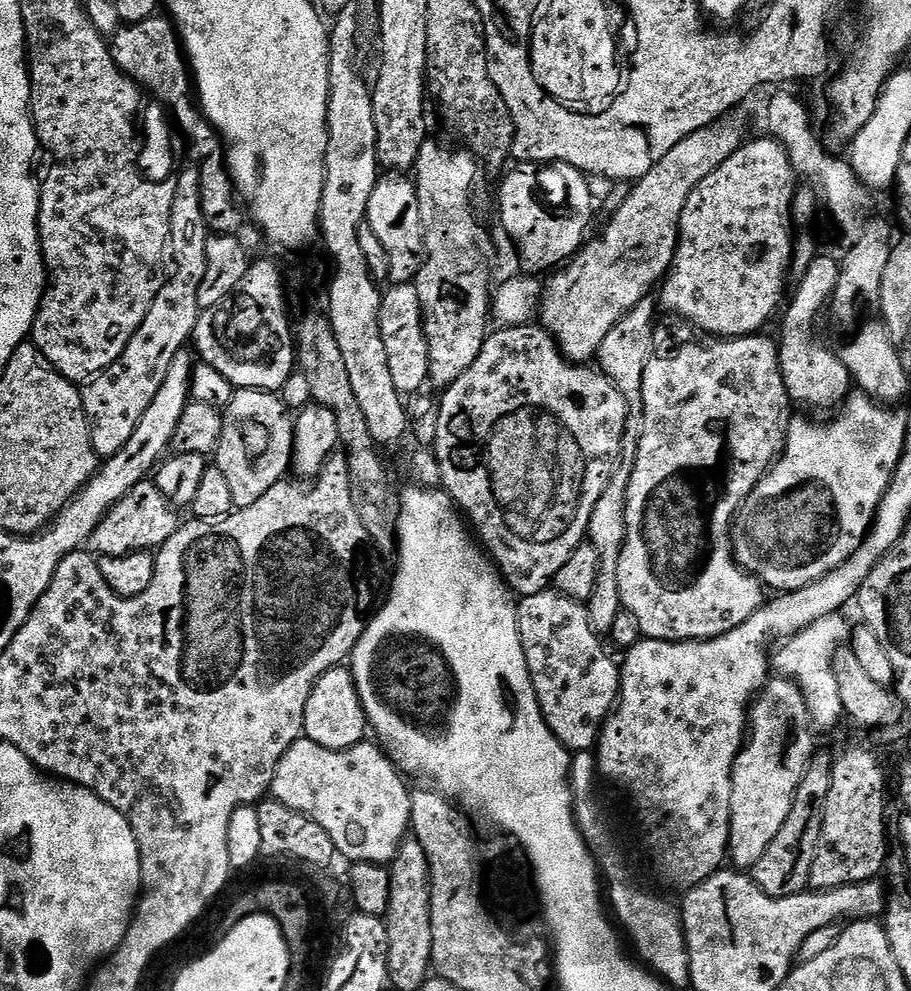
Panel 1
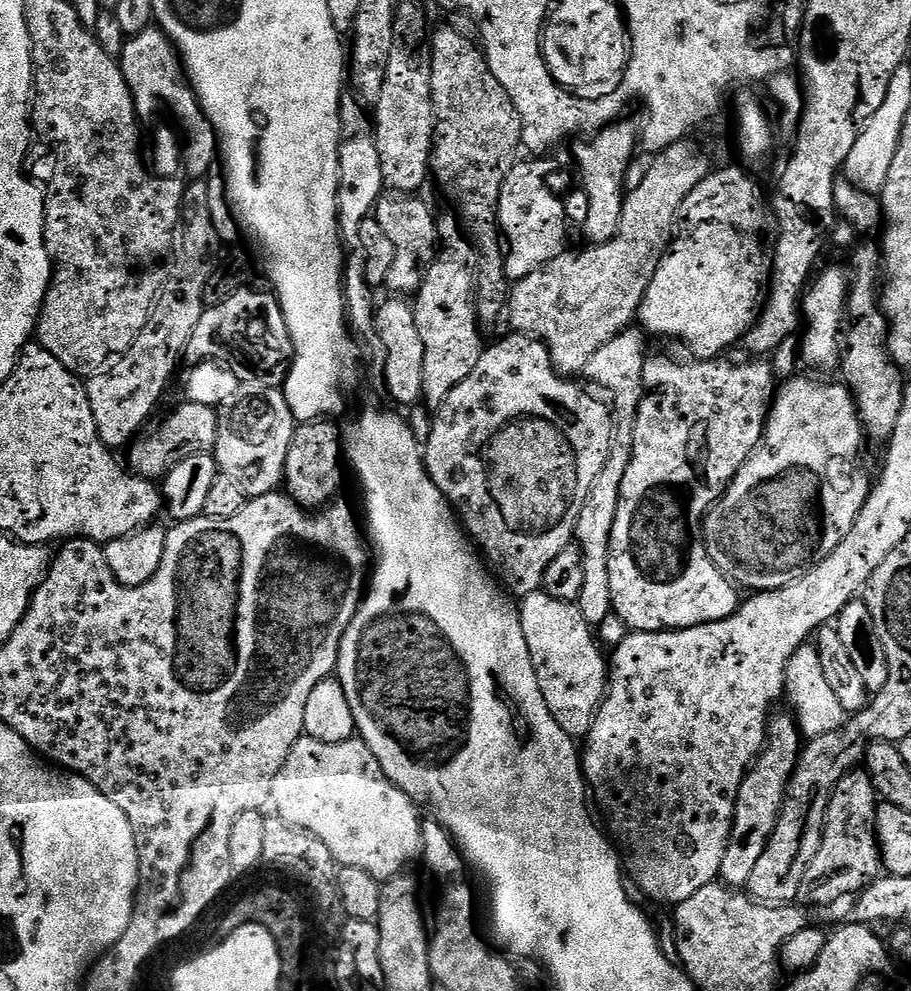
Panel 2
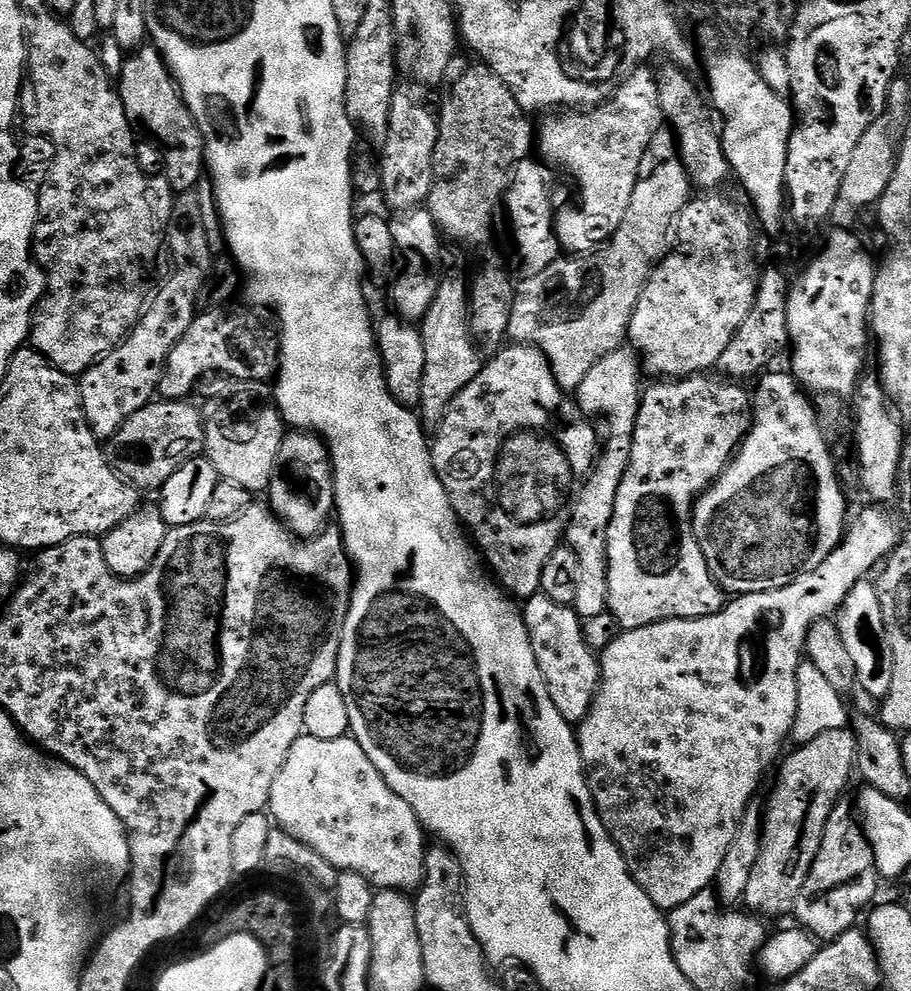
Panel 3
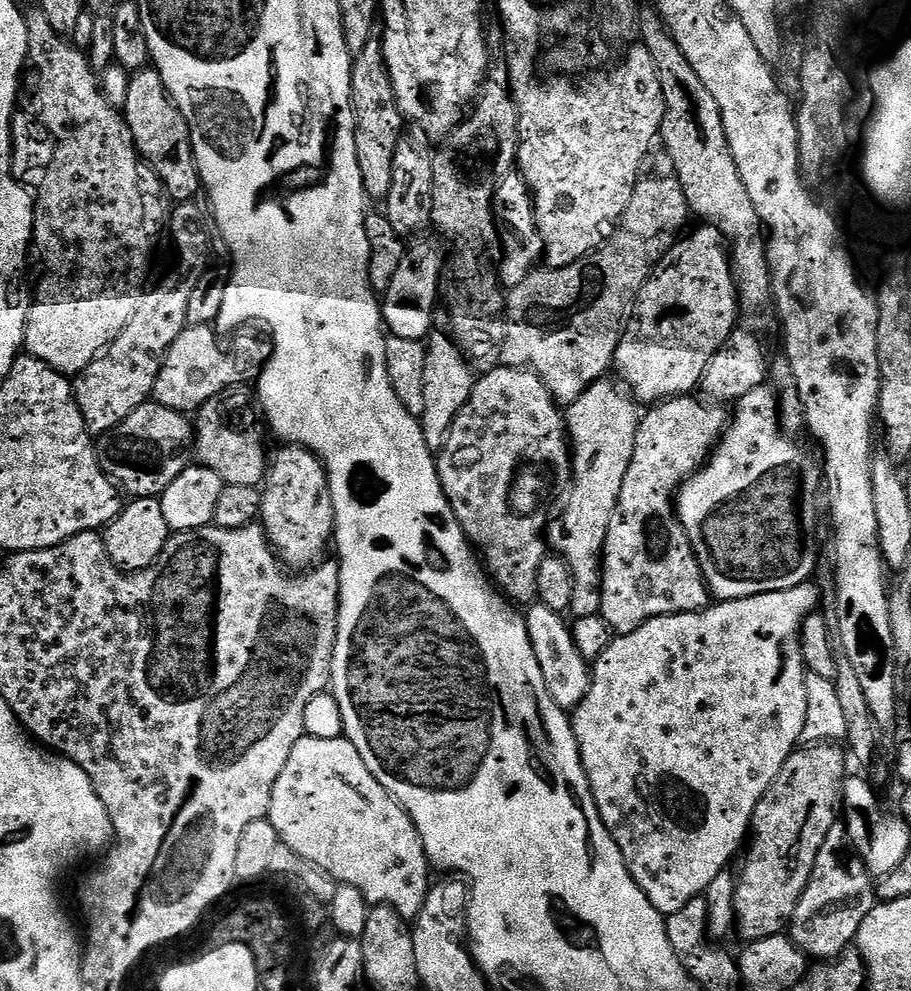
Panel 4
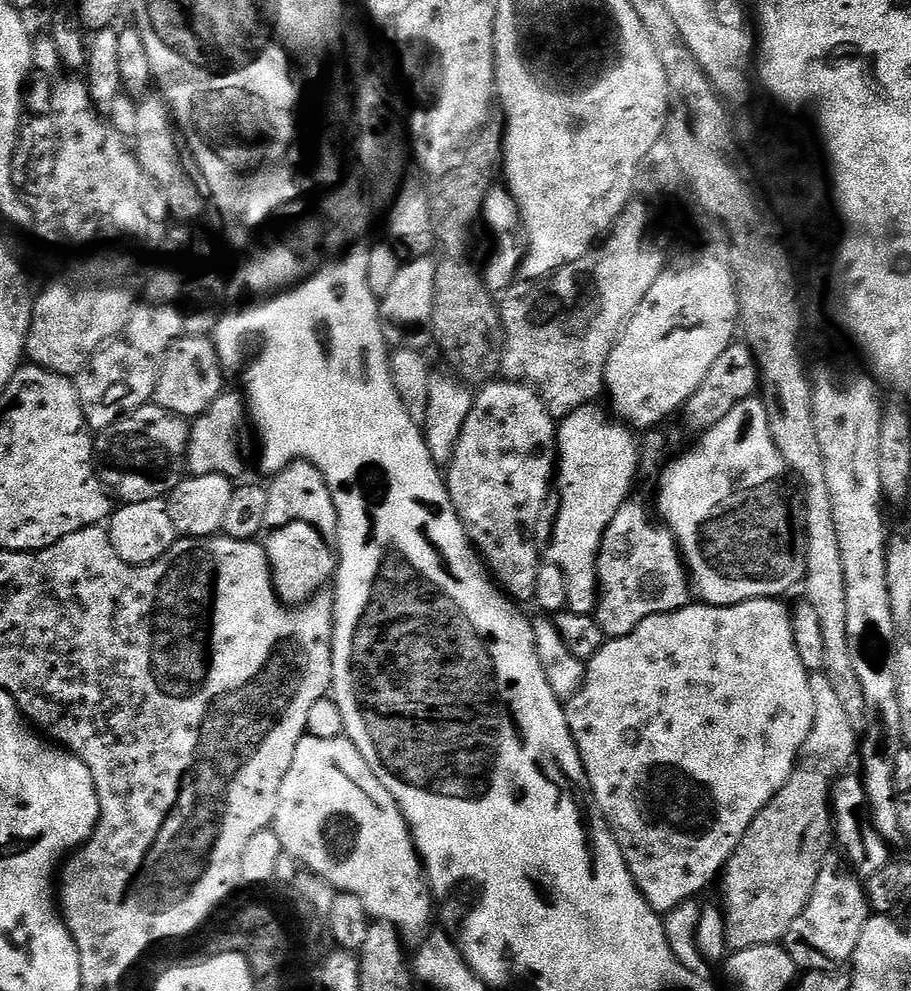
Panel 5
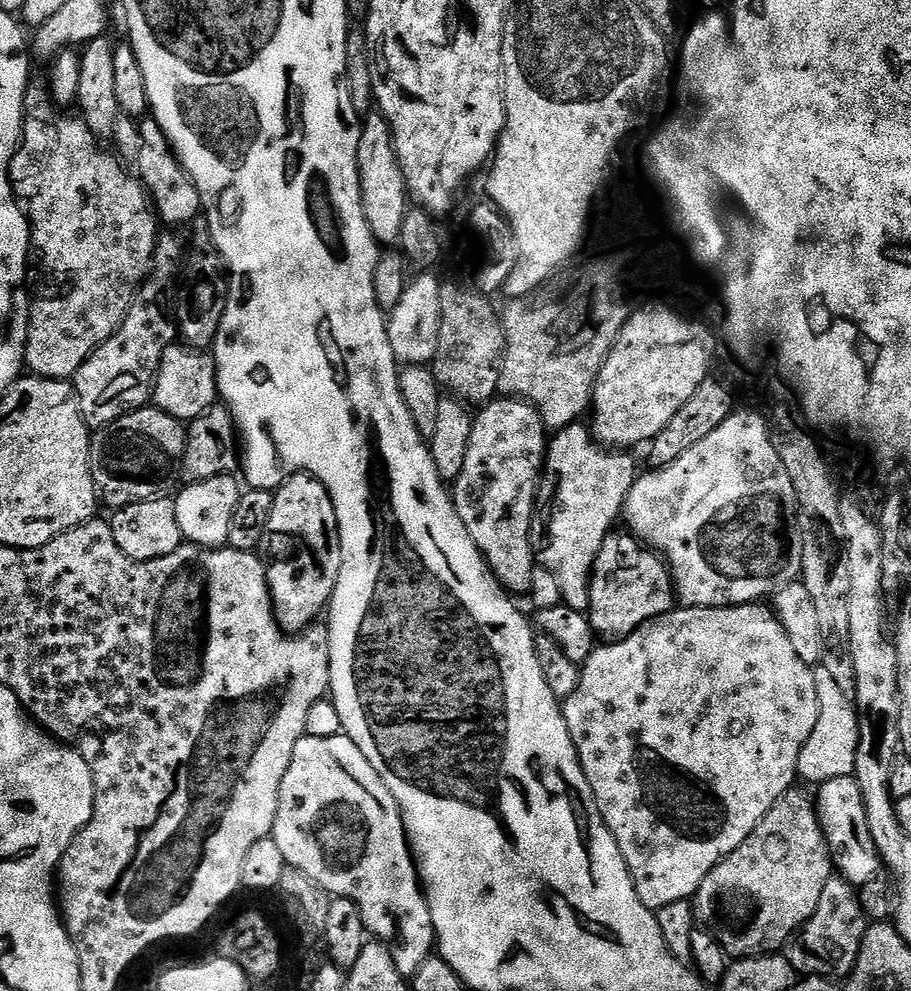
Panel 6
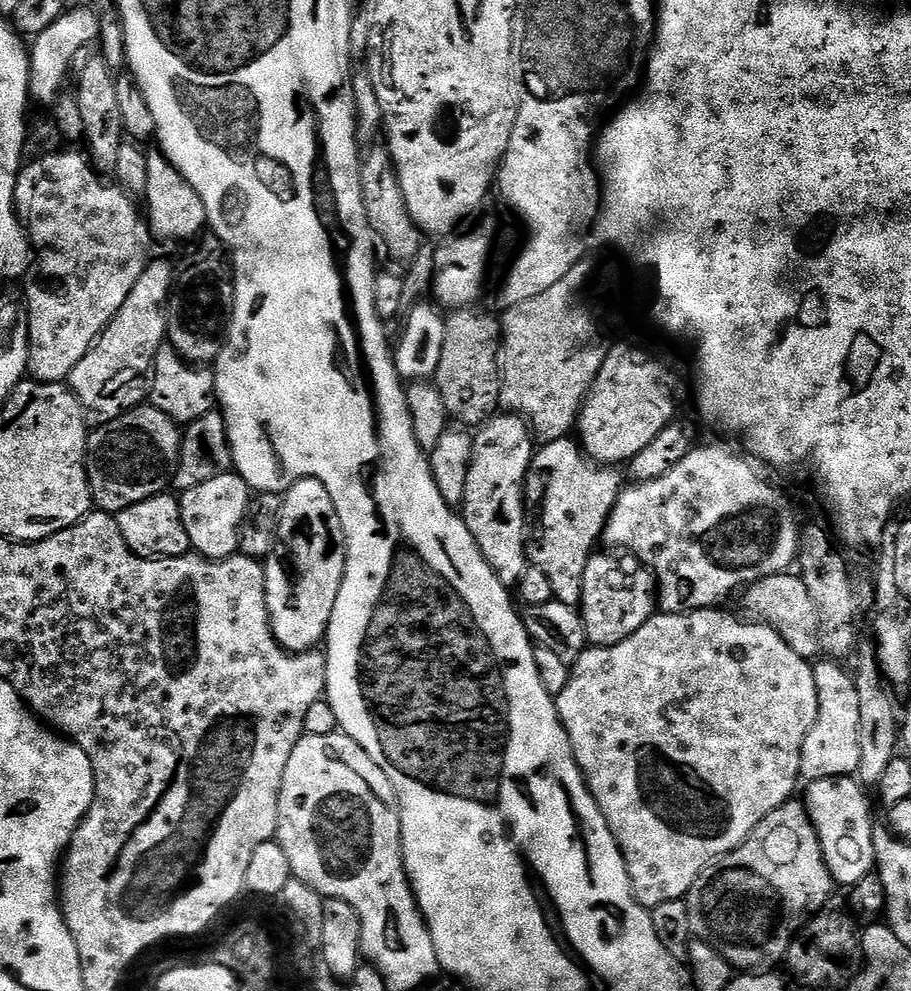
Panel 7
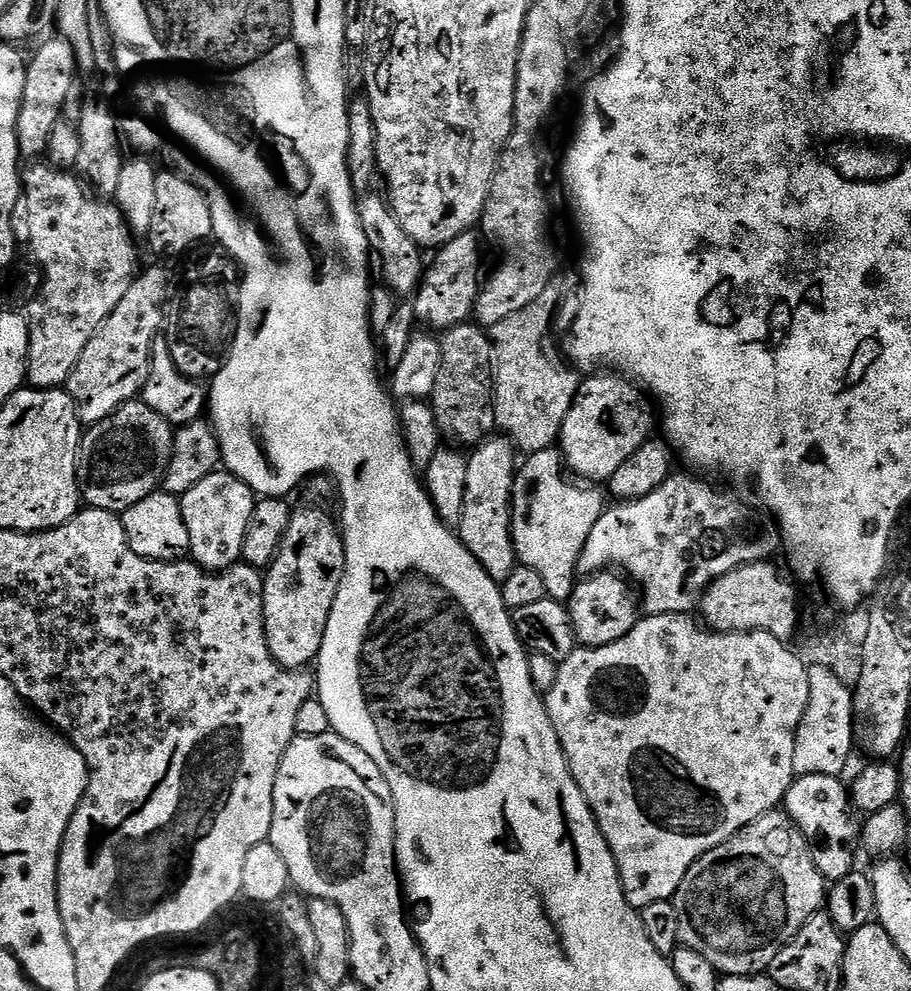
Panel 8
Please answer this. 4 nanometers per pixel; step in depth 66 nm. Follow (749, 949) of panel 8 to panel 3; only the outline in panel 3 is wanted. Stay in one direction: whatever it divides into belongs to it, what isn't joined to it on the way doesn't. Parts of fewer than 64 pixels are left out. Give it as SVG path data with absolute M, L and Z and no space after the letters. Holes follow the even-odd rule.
M847 727L826 730L813 741L792 750L779 761L780 773L776 776L768 808L766 804L762 812L760 853L743 898L743 903L749 904L747 907L753 913L764 918L784 916L787 912L789 915L795 909L798 890L802 890L818 846L822 846L826 818L830 818L832 807L841 803L840 791L856 772L856 734Z

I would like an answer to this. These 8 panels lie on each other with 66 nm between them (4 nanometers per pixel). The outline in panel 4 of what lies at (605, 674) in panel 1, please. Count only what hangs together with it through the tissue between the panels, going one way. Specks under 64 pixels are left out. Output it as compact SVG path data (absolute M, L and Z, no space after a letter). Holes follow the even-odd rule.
M539 602L527 609L524 621L530 634L530 646L534 646L534 658L538 658L538 666L542 666L542 678L546 678L546 690L550 690L550 698L558 707L574 710L586 698L592 685L592 670L589 661L582 658L578 646L574 644L569 621L550 606Z

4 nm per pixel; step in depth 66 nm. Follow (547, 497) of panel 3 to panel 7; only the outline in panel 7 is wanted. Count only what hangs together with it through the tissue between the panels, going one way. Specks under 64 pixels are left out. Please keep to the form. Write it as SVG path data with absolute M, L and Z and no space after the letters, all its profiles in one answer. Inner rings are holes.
M515 414L497 415L475 433L474 459L466 478L466 494L460 512L487 564L507 588L515 587L528 567L524 476L533 455L534 437L527 423Z

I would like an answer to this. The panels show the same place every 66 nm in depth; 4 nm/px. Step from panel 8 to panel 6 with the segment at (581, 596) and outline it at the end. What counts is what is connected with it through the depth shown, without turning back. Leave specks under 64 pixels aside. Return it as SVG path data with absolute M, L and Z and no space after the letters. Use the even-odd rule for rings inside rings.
M627 531L608 533L592 567L590 602L586 613L592 629L604 638L623 638L648 620L674 608L672 573L663 557Z

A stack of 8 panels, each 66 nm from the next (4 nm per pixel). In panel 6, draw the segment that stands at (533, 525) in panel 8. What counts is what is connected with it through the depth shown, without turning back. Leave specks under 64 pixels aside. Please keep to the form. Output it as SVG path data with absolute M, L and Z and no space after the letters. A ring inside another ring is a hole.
M584 422L559 429L547 445L538 496L541 501L552 499L552 513L548 516L548 537L538 548L538 564L558 578L564 603L582 613L588 611L596 556L608 533L617 527L616 519L621 519L624 503L638 475L635 462L628 456L631 455L627 451L609 450L596 443Z

